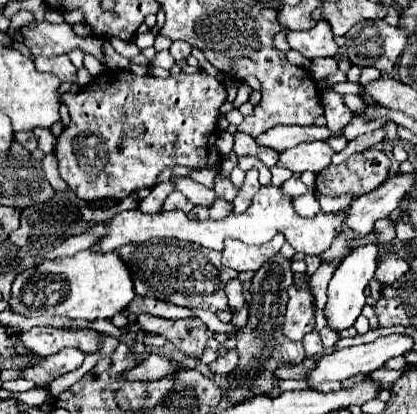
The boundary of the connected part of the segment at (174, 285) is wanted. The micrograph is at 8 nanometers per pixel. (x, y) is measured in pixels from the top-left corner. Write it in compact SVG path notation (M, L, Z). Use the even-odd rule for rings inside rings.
M160 241L160 243L140 243L124 247L124 263L132 273L136 295L140 297L158 297L190 309L228 309L224 285L234 279L238 273L220 263L222 253L194 243L182 241Z

